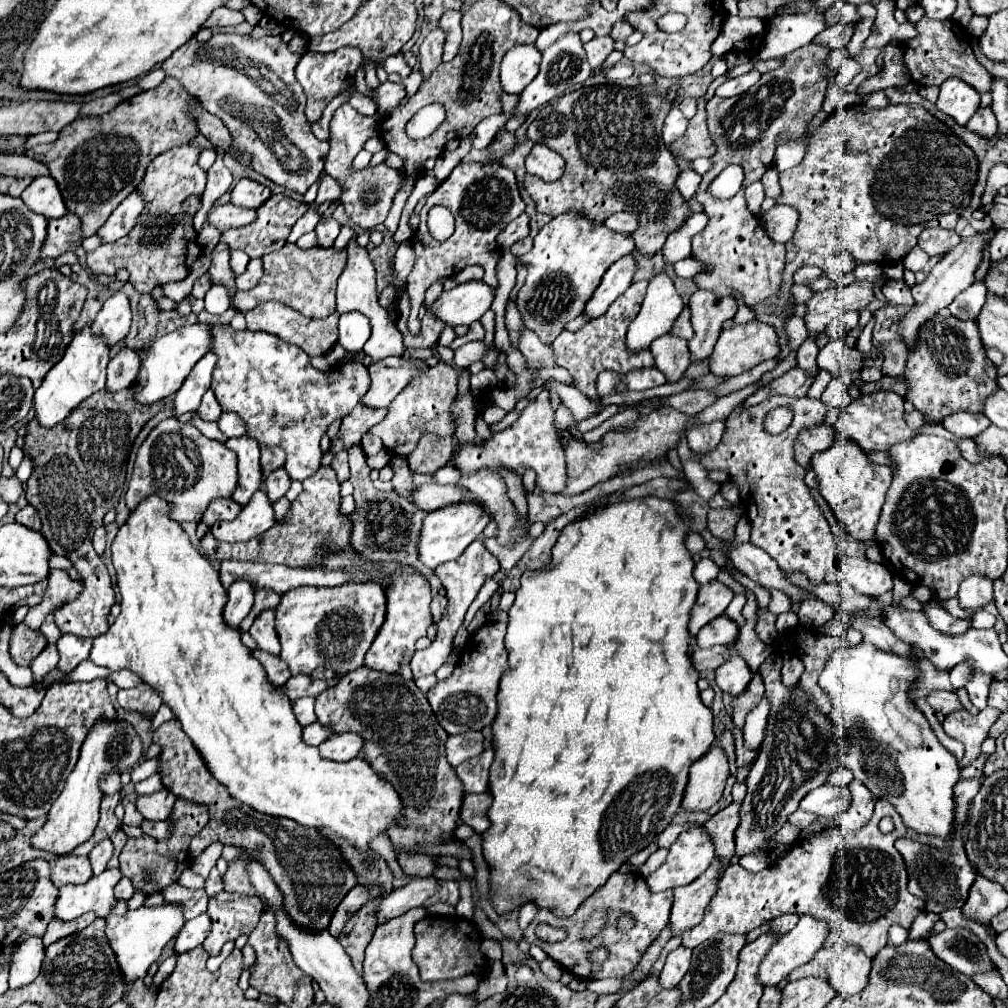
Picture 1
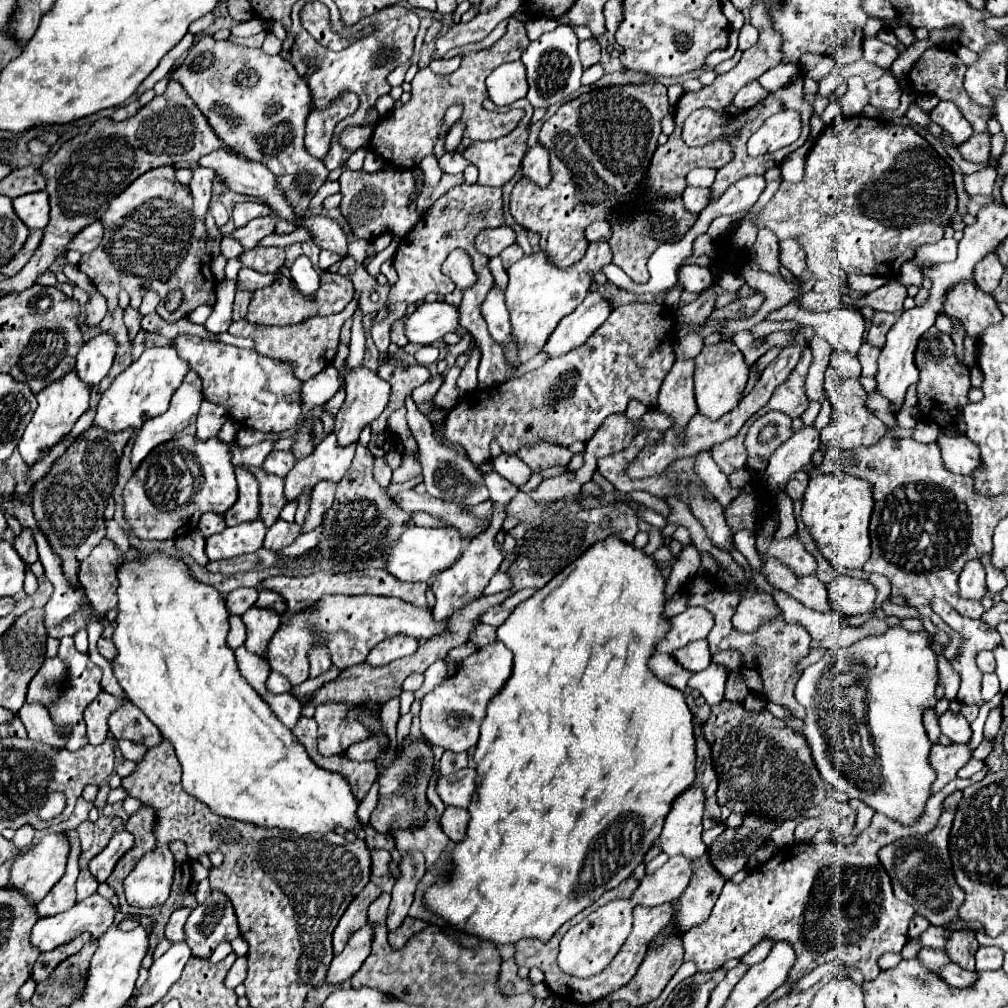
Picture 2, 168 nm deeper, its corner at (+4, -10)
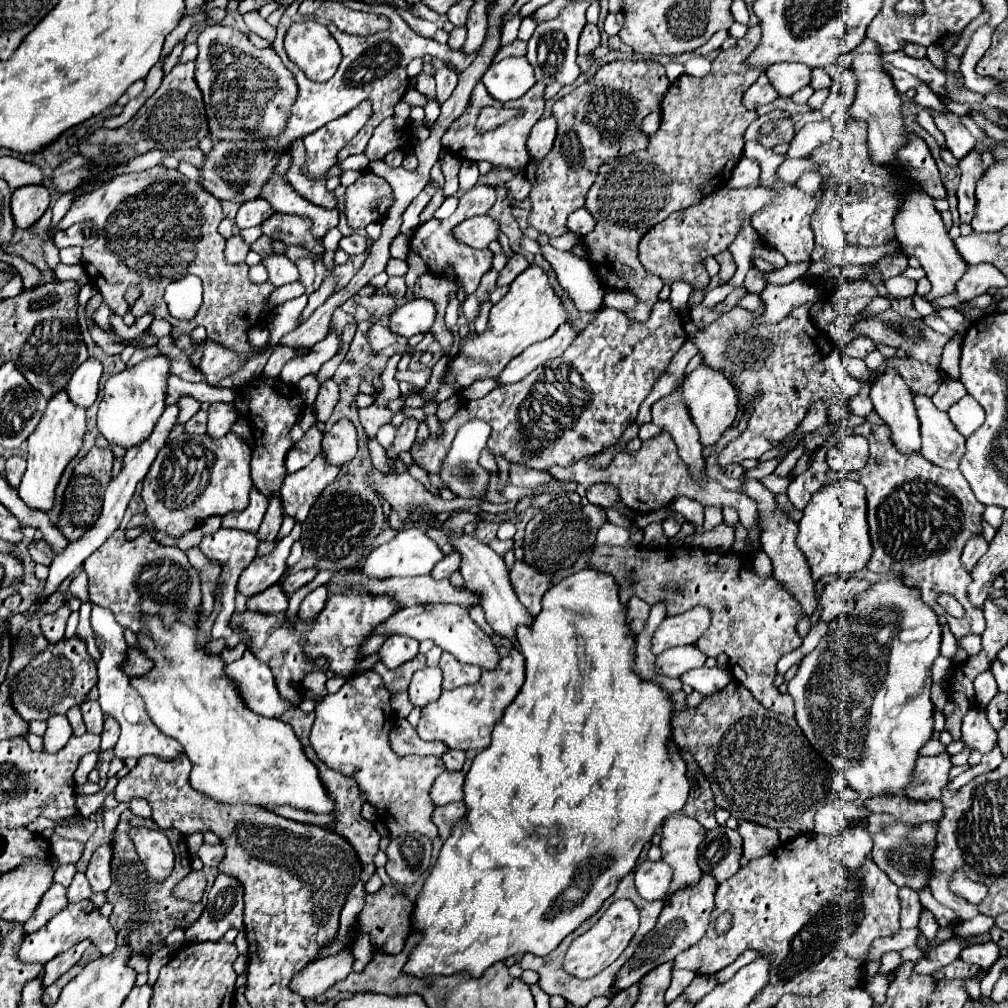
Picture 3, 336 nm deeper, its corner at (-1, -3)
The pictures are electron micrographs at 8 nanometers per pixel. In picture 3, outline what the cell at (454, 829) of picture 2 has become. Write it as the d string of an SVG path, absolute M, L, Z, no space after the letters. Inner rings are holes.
M450 802L446 806L440 806L434 810L432 814L432 820L438 828L438 836L440 840L446 840L450 836L450 830L452 830L452 824L456 820L460 820L462 816L466 814L466 804L464 802Z

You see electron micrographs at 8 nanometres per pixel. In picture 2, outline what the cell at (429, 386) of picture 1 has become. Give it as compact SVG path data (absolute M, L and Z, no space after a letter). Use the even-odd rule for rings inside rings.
M387 363L387 365L379 367L379 377L391 383L391 399L389 399L387 409L381 413L381 417L371 423L371 433L373 435L377 435L377 433L391 433L389 425L387 425L389 415L395 409L399 409L399 407L405 407L405 399L413 393L415 387L427 383L431 379L431 373L423 365L395 367L395 365Z

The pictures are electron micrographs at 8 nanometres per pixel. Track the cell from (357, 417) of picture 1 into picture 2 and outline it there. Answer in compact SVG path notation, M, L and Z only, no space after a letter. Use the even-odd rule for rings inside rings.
M331 433L315 447L315 451L289 471L285 477L287 499L297 499L305 487L315 487L323 479L339 481L349 469L355 455L355 443L337 447L337 437Z

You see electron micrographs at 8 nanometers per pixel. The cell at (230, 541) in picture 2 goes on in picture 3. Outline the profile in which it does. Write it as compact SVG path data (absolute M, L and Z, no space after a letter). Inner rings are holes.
M220 528L216 534L210 534L210 536L204 536L202 542L200 542L200 550L204 552L204 556L208 560L214 560L220 564L222 568L222 574L216 582L216 588L214 588L214 598L220 600L222 604L222 610L218 612L216 616L216 622L212 626L212 638L218 640L218 638L224 638L226 640L226 648L236 648L238 642L230 642L230 640L238 640L232 630L228 628L228 620L234 612L234 594L236 594L236 582L238 582L238 576L240 572L256 558L256 546L258 546L258 538L256 534L250 534L250 532L242 532L242 530L226 530L226 528Z

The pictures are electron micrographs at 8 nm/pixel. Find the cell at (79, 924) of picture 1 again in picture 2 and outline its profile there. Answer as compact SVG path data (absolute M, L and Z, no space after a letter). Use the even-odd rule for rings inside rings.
M81 933L77 939L73 939L73 941L65 943L65 945L61 945L61 947L55 947L55 949L49 951L49 953L41 953L41 955L37 957L37 963L33 965L33 979L35 979L37 983L45 981L47 975L53 971L53 967L57 967L57 965L59 965L63 959L67 959L69 955L77 953L89 939L91 939L89 933Z

